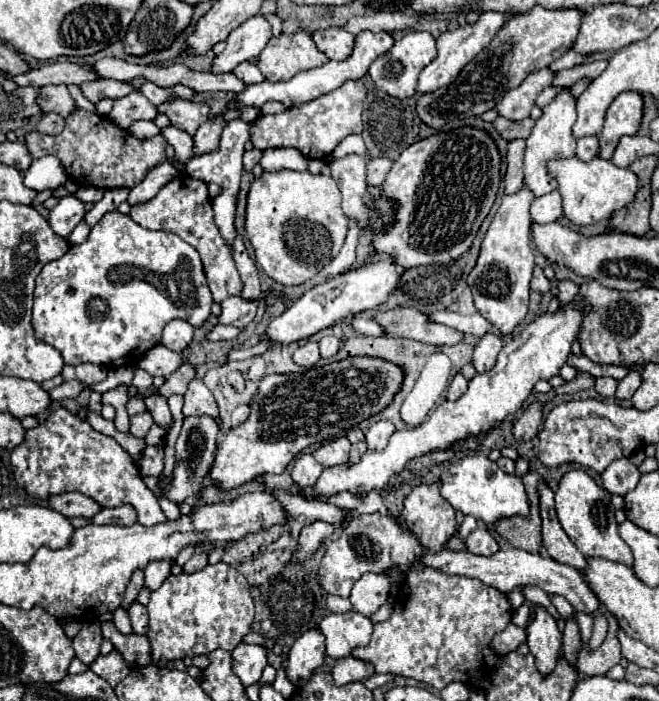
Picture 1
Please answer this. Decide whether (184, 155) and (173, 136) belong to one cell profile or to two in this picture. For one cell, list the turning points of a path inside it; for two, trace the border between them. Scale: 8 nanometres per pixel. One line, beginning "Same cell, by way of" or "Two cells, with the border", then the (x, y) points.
Same cell, by way of (179, 146)

